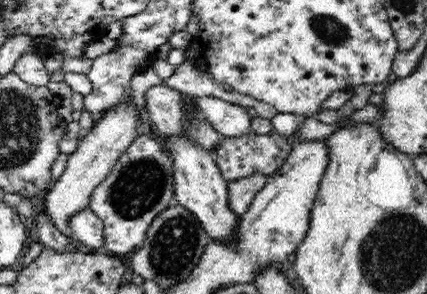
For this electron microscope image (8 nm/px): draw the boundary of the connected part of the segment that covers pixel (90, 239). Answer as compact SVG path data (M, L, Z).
M89 207L78 211L70 219L69 225L72 230L72 239L87 245L93 253L101 252L101 248L105 245L104 223Z

